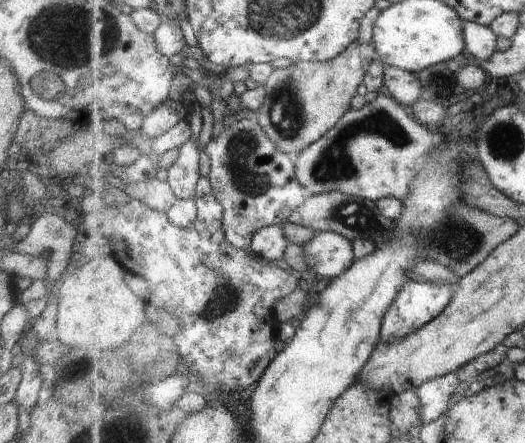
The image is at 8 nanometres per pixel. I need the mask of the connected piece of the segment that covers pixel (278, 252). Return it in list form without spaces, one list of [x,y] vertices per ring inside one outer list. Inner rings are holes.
[[[272,225],[256,233],[252,251],[266,261],[279,261],[286,257],[291,243],[287,239],[284,225]]]

